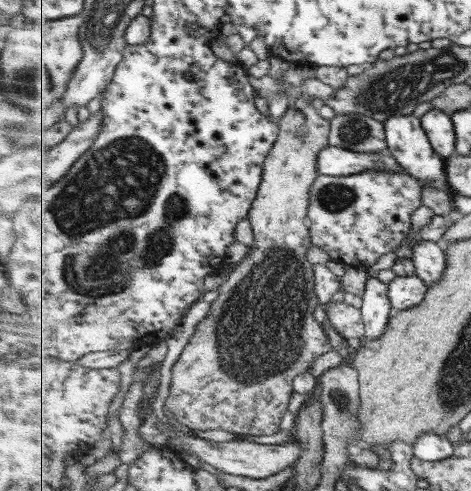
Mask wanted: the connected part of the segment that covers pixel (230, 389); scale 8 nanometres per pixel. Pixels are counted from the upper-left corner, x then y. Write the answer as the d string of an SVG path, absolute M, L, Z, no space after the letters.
M300 92L296 102L291 102L291 106L283 118L278 120L280 133L278 134L278 142L274 144L274 148L266 158L266 164L263 171L263 184L259 188L259 196L255 199L250 210L250 224L255 247L250 248L249 258L243 262L234 265L222 277L222 283L219 285L219 295L211 303L209 313L195 327L194 334L191 336L190 342L184 347L178 360L173 365L171 372L172 378L169 385L169 394L165 401L166 412L172 412L179 423L184 424L189 429L198 430L227 430L247 436L265 436L277 434L283 414L289 406L289 400L294 392L294 378L296 376L310 372L312 367L319 360L320 356L327 354L333 346L329 342L329 338L325 330L319 325L319 322L313 317L313 312L320 304L320 300L316 295L316 282L314 281L314 264L308 260L310 248L314 245L310 235L309 212L311 189L314 186L315 179L318 177L318 156L319 153L330 145L331 120L325 120L319 116L319 104L304 92Z

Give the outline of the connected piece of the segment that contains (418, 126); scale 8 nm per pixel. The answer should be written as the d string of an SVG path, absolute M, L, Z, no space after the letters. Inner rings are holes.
M395 115L385 120L387 152L409 173L419 180L440 180L446 177L446 158L442 157L431 144L423 128L421 118L411 115Z

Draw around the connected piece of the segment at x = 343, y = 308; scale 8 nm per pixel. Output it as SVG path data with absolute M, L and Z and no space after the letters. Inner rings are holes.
M327 303L325 312L328 321L334 330L345 340L348 338L358 338L363 340L366 334L366 326L362 317L362 309L345 304Z

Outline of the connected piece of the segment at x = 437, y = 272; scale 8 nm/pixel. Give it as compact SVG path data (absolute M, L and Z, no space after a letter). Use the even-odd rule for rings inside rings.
M421 241L414 246L413 263L416 275L421 277L430 287L443 278L447 268L447 252L445 246L435 241Z

